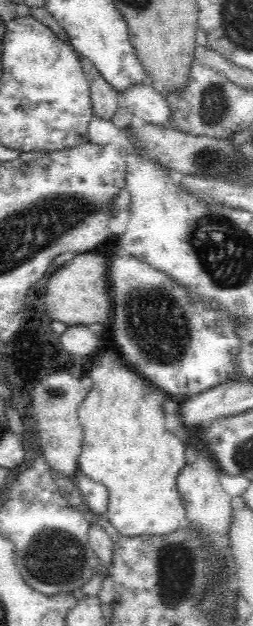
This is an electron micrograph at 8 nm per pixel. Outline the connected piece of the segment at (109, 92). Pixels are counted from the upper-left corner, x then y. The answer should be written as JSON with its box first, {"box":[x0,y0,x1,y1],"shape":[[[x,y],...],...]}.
{"box":[77,52,121,120],"shape":[[[78,52],[77,54],[79,54],[81,67],[90,87],[92,114],[105,120],[111,119],[121,106],[118,91],[113,89],[111,85],[103,79],[99,70],[95,69],[95,66],[88,59],[85,59]]]}

